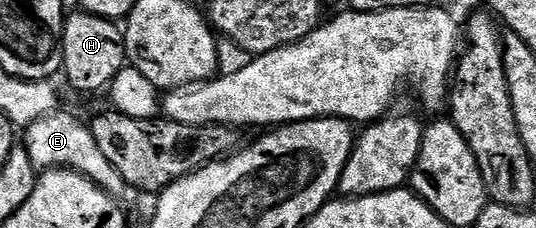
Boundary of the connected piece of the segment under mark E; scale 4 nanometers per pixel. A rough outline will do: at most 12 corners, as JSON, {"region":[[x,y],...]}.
{"region":[[57,110],[28,125],[37,170],[68,168],[113,198],[124,179],[91,127]]}

